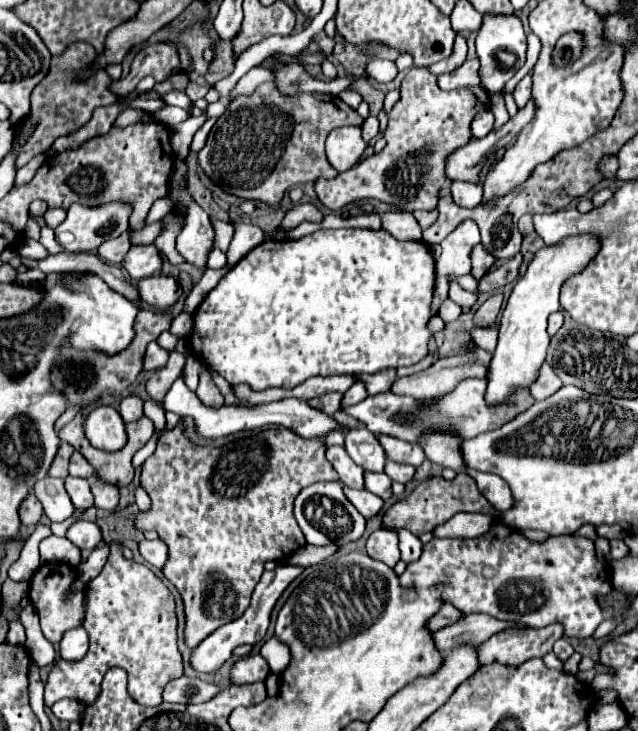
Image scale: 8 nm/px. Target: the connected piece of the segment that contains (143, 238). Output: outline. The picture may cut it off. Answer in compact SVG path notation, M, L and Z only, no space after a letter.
M159 222L147 224L141 232L133 232L131 234L131 238L129 238L131 240L131 246L135 246L135 244L153 244L157 232L161 232L161 224Z

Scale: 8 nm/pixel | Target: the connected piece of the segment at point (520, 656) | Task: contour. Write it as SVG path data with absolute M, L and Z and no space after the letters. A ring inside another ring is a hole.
M545 626L541 630L505 630L493 634L487 642L477 646L479 666L501 664L507 668L517 668L531 658L543 658L553 652L553 642L563 636L561 626Z

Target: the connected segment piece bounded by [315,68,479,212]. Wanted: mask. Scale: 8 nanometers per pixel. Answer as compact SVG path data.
M411 68L401 82L401 98L389 112L385 130L387 146L337 178L315 180L317 198L329 210L339 210L345 204L363 198L375 198L389 204L393 210L405 212L435 208L443 180L447 180L447 158L473 138L469 124L477 114L477 102L473 90L461 88L445 92L437 86L437 76L427 68Z

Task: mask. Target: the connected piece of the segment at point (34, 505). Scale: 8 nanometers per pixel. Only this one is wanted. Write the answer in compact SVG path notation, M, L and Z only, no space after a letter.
M29 494L29 496L21 502L21 506L19 506L19 518L21 518L21 522L23 522L25 526L35 526L35 524L41 522L41 516L43 516L41 502L39 502L33 494Z

